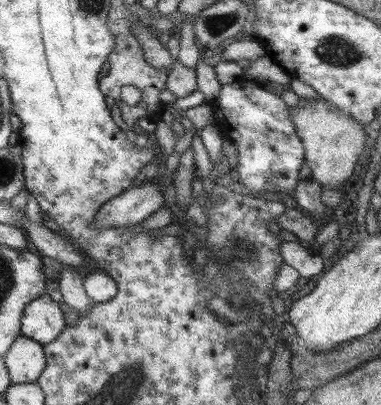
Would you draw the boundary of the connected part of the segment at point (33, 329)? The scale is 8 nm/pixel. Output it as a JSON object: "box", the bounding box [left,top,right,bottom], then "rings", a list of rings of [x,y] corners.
{"box":[19,288,65,346],"rings":[[[45,288],[37,299],[23,307],[19,319],[20,335],[31,338],[42,346],[53,341],[65,326],[58,303],[51,299]]]}

